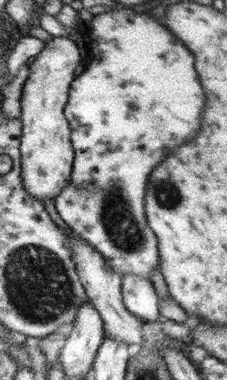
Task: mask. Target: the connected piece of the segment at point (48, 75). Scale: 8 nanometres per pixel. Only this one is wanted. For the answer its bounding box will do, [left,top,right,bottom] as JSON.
[19,37,80,202]

